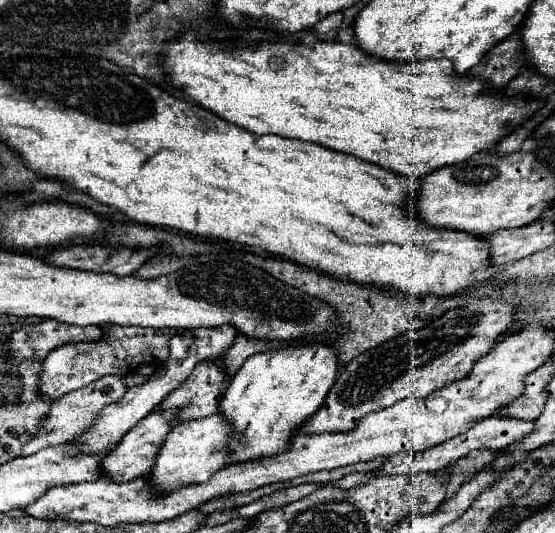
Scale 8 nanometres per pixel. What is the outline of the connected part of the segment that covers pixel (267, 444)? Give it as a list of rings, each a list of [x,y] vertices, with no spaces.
[[[309,342],[249,356],[225,390],[219,408],[233,424],[233,462],[285,452],[293,432],[321,408],[339,374],[335,346]]]

